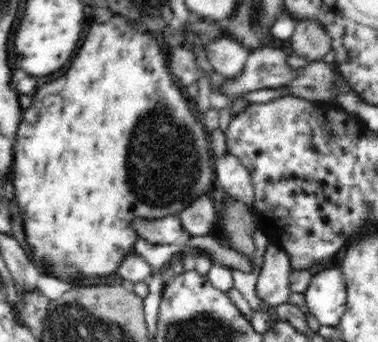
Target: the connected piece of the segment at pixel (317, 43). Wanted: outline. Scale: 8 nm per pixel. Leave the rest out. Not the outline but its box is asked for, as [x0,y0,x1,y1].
[290,18,332,61]

